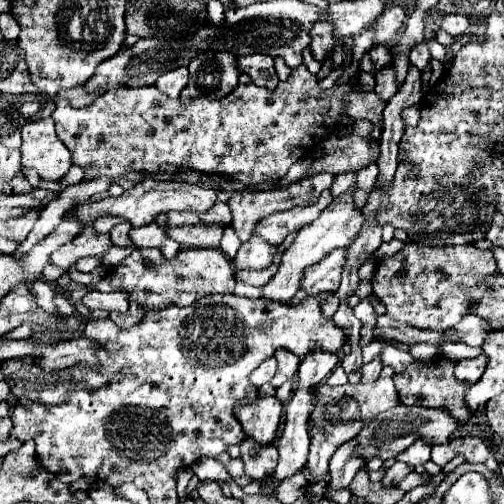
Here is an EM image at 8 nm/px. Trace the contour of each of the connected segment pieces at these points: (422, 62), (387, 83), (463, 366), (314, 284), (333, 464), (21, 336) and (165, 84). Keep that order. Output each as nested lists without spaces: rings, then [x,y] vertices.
[[[426,41],[421,42],[419,46],[415,46],[413,52],[411,52],[411,64],[417,66],[421,72],[427,68],[429,58],[431,58],[431,54],[429,54],[429,48]]]
[[[387,66],[383,70],[377,72],[377,86],[375,86],[375,94],[381,100],[389,100],[393,94],[397,92],[397,80],[395,80],[395,68]]]
[[[481,354],[481,356],[473,358],[473,360],[459,360],[457,366],[455,366],[455,376],[461,382],[475,384],[483,376],[485,366],[487,366],[487,356],[485,354]]]
[[[339,248],[337,252],[331,252],[325,256],[325,260],[313,264],[307,268],[307,272],[301,278],[301,290],[307,294],[319,294],[319,292],[335,292],[341,284],[341,270],[345,264],[347,248]]]
[[[355,438],[347,440],[331,456],[331,460],[329,460],[329,474],[331,474],[329,486],[331,488],[335,488],[335,490],[347,488],[351,484],[353,476],[359,472],[359,468],[365,466],[365,460],[361,456],[355,456],[357,444],[359,442]]]
[[[23,324],[23,326],[7,332],[3,338],[9,338],[9,340],[27,340],[27,338],[31,338],[31,334],[33,334],[31,326],[29,324]]]
[[[175,68],[175,70],[169,70],[169,72],[165,72],[165,74],[161,74],[159,76],[159,80],[157,80],[157,88],[161,90],[161,92],[165,92],[169,98],[179,98],[179,94],[181,94],[181,90],[185,88],[185,84],[187,84],[187,68]]]

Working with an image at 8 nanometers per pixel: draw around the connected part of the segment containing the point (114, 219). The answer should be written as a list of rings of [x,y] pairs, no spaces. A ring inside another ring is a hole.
[[[107,214],[107,216],[97,218],[97,220],[95,220],[95,224],[93,224],[93,228],[95,228],[97,232],[101,232],[101,234],[103,234],[103,232],[109,232],[109,230],[111,230],[115,224],[119,224],[119,222],[125,222],[125,220],[123,220],[123,218],[119,218],[119,216],[109,216],[109,214]]]

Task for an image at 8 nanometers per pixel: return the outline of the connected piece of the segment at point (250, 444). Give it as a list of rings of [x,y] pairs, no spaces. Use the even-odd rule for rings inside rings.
[[[243,438],[241,442],[241,458],[245,474],[251,480],[261,480],[265,474],[273,474],[277,466],[277,448],[273,444],[261,446],[251,438]]]

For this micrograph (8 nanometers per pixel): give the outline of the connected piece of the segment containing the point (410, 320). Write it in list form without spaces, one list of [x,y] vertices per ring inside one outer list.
[[[405,244],[397,254],[383,258],[371,278],[373,294],[387,306],[387,316],[419,330],[445,330],[455,326],[467,312],[469,300],[485,292],[485,274],[497,272],[493,252],[479,250],[473,244],[429,248]]]

